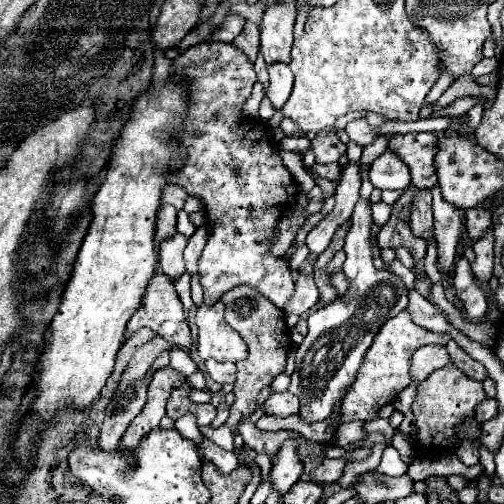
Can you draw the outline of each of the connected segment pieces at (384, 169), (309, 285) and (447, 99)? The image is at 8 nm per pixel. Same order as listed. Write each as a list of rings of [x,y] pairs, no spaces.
[[[384,151],[368,171],[368,179],[378,189],[406,189],[410,185],[408,167],[390,151]]]
[[[310,255],[308,261],[304,263],[304,267],[300,269],[300,279],[296,281],[296,291],[288,303],[288,313],[296,313],[296,315],[302,315],[306,313],[310,307],[314,307],[318,303],[318,287],[314,285],[314,279],[312,279],[312,263],[316,257]]]
[[[460,75],[460,79],[456,79],[456,81],[452,83],[452,87],[448,87],[446,93],[434,103],[434,111],[436,111],[436,109],[442,109],[442,107],[450,105],[454,99],[466,97],[466,95],[472,95],[472,97],[484,95],[486,99],[494,99],[496,87],[482,87],[482,85],[478,85],[474,79],[470,79],[468,75]]]

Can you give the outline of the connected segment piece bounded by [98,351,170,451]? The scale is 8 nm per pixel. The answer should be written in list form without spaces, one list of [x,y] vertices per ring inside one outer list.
[[[169,351],[162,352],[150,366],[150,369],[146,371],[144,379],[134,381],[124,391],[118,389],[114,393],[114,397],[110,399],[110,403],[106,407],[106,417],[104,417],[104,423],[102,423],[102,429],[100,429],[100,437],[98,437],[98,447],[100,449],[112,451],[112,449],[118,447],[124,431],[128,429],[132,419],[142,411],[142,407],[146,403],[146,391],[148,391],[152,373],[168,366],[169,363]]]

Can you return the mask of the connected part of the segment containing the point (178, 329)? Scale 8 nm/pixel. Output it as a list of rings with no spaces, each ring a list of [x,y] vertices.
[[[160,271],[150,279],[148,289],[146,289],[146,293],[144,293],[144,297],[142,297],[140,309],[138,309],[138,311],[132,315],[132,319],[128,321],[126,339],[128,339],[136,329],[140,329],[140,327],[150,327],[154,333],[158,333],[160,337],[164,337],[166,341],[174,343],[176,347],[180,347],[180,349],[184,349],[184,351],[188,351],[190,345],[192,345],[190,327],[188,327],[188,323],[186,323],[186,313],[184,313],[182,303],[180,303],[178,295],[176,295],[176,289],[174,289],[170,277],[166,277],[166,275],[160,273]]]

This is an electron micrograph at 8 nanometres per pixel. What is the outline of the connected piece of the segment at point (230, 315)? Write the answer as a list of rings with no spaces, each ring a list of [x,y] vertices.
[[[248,285],[234,287],[222,295],[224,303],[224,319],[226,323],[240,333],[240,337],[248,345],[248,357],[244,361],[238,361],[238,375],[234,383],[234,395],[236,401],[232,405],[232,413],[228,417],[228,427],[232,431],[238,431],[240,417],[248,417],[256,409],[256,397],[258,393],[272,383],[272,379],[284,371],[286,367],[286,355],[292,347],[292,339],[288,335],[288,327],[284,321],[284,311],[272,305],[262,293]]]

